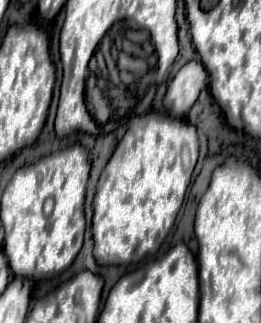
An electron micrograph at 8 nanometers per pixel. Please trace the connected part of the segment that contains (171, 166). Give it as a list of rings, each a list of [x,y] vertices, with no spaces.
[[[153,110],[140,115],[140,117],[132,117],[128,131],[118,141],[108,165],[104,167],[104,171],[100,175],[96,195],[92,201],[94,257],[100,265],[132,263],[148,253],[154,253],[162,245],[162,241],[166,239],[166,235],[178,215],[178,209],[184,201],[196,161],[198,161],[196,127],[188,127],[188,123],[182,119],[168,117],[164,113],[156,113]]]

